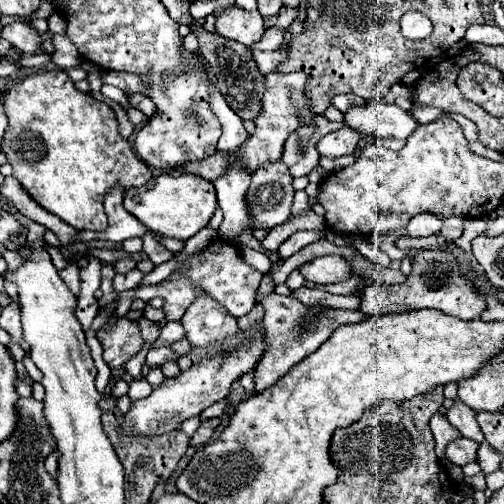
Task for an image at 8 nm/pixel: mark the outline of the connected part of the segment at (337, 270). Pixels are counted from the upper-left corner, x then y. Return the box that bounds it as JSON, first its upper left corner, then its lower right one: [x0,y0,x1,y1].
[300,254,354,284]

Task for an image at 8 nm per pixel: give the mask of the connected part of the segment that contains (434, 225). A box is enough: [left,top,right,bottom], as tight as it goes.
[408,214,442,236]

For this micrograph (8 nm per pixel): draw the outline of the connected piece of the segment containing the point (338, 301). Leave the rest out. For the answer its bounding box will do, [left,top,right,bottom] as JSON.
[332,294,360,310]

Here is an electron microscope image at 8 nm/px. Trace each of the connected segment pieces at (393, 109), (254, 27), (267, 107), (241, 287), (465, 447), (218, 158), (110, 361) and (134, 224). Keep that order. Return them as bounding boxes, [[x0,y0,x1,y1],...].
[[344,100,418,140],[216,8,264,46],[240,72,314,172],[134,240,264,320],[446,438,478,466],[182,152,226,180],[96,316,144,386],[76,186,148,244]]

